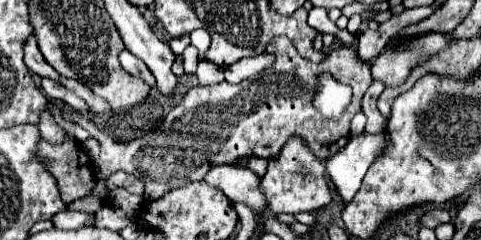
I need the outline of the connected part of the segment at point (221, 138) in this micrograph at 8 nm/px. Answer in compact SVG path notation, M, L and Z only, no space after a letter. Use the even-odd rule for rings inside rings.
M287 37L271 39L265 53L275 57L275 63L269 69L251 79L243 79L237 85L223 81L217 85L197 85L189 89L169 111L159 129L129 143L113 141L109 135L99 131L93 121L79 113L63 111L63 117L83 129L91 129L91 137L99 141L101 153L95 161L95 173L99 179L107 179L115 171L131 173L145 183L145 199L159 199L175 187L199 181L219 163L235 163L243 157L279 157L283 145L293 135L301 137L319 159L329 159L331 151L337 153L349 141L349 123L361 109L363 93L373 83L371 63L363 65L351 47L339 47L331 51L323 63L311 63L295 51ZM319 73L331 73L331 77L339 83L351 85L353 89L347 113L335 121L319 117L319 111L311 107L311 89L315 89L315 77L319 77Z

